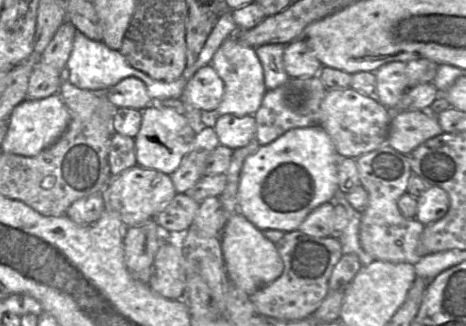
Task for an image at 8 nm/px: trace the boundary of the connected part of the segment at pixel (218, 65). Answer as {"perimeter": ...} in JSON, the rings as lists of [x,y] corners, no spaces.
{"perimeter":[[[231,36],[218,48],[212,58],[211,65],[224,82],[224,95],[215,111],[203,112],[207,124],[212,125],[217,117],[225,114],[233,114],[238,117],[255,115],[267,91],[263,67],[255,48],[244,45]]]}

